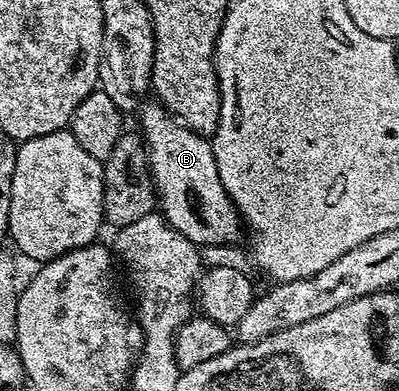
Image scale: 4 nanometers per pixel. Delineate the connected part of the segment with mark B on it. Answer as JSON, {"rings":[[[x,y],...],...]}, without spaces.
{"rings":[[[162,104],[154,105],[142,107],[144,110],[139,118],[138,129],[145,143],[145,162],[149,167],[157,206],[163,219],[200,248],[223,246],[226,242],[237,241],[241,215],[225,192],[225,184],[221,184],[210,141],[184,126]]]}

